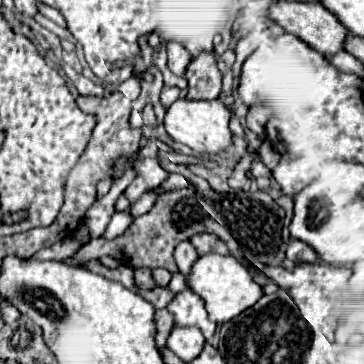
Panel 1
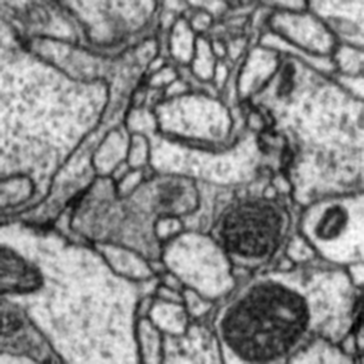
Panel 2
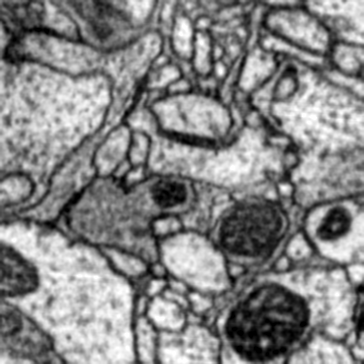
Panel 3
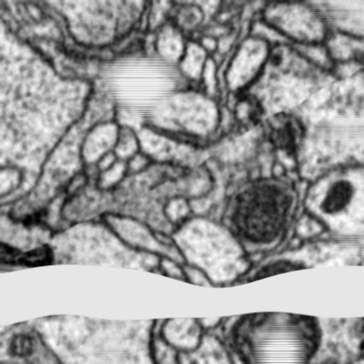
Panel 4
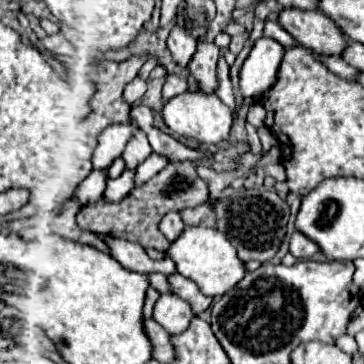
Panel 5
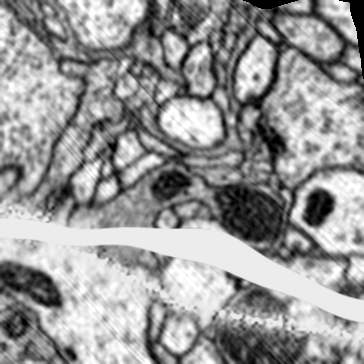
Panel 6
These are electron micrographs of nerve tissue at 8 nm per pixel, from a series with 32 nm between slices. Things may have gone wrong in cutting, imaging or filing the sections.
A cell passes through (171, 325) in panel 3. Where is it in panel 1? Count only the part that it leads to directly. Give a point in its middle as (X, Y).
(186, 342)

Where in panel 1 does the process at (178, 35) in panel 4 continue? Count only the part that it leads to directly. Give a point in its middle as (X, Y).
(179, 58)

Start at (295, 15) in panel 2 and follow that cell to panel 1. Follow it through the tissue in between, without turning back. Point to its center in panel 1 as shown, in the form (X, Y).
(310, 21)

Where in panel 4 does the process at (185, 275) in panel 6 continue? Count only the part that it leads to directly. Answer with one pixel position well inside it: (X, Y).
(208, 247)

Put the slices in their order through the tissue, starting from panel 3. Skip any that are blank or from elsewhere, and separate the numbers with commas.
3, 2, 4, 5, 6, 1

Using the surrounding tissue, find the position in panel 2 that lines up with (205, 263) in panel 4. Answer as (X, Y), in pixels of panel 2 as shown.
(196, 279)

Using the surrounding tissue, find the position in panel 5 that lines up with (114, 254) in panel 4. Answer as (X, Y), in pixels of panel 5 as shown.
(108, 278)

